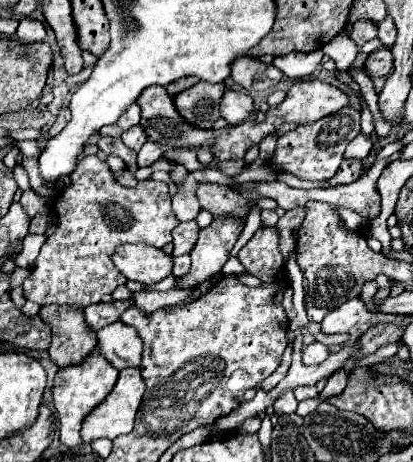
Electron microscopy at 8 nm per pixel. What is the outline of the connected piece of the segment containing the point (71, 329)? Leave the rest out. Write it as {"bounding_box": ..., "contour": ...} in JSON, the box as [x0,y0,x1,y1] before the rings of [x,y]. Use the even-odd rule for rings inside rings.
{"bounding_box":[39,305,97,367],"contour":[[[47,305],[41,307],[39,317],[53,329],[49,355],[59,367],[81,363],[97,345],[97,333],[87,327],[79,307]]]}

